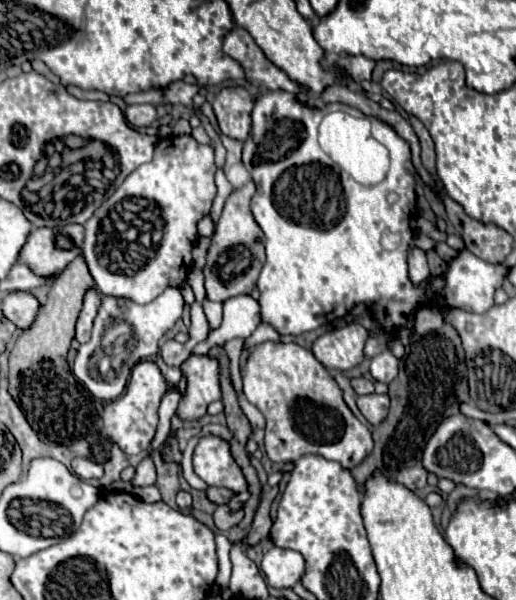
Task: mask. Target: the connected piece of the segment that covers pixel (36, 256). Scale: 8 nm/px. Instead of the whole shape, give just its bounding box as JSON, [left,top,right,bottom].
[19,225,85,275]

